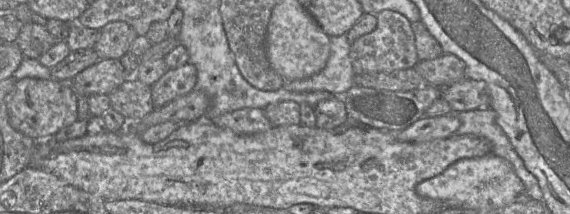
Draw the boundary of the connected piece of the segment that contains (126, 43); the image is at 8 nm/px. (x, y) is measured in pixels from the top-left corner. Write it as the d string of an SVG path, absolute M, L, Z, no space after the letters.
M112 21L99 30L94 49L99 59L117 59L130 51L137 37L134 28L124 21Z

